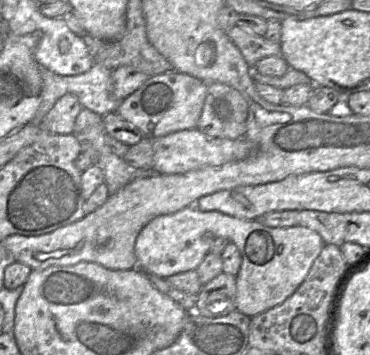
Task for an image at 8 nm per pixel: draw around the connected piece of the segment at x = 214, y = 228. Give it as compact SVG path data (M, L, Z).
M195 204L176 213L160 215L152 219L140 231L135 242L137 267L146 274L162 278L194 270L203 261L216 238L224 237L233 242L241 254L241 266L236 277L236 310L253 317L283 303L305 280L324 241L321 236L306 227L268 227L259 220L242 220L220 211L200 211Z

